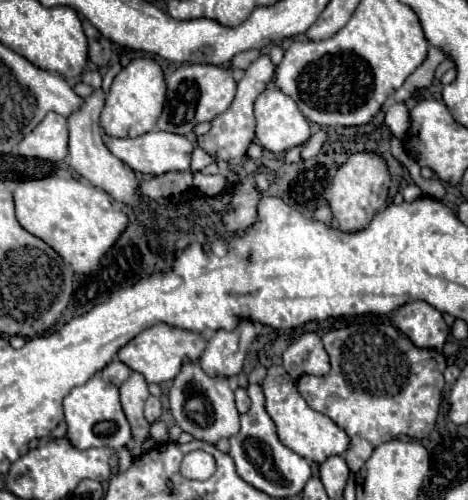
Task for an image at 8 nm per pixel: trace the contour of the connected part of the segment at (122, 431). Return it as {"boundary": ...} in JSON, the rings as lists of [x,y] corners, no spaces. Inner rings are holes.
{"boundary":[[[93,376],[87,384],[73,388],[63,400],[63,410],[67,422],[65,438],[77,450],[87,450],[87,448],[121,450],[131,440],[131,430],[119,404],[119,390],[113,384],[103,382],[101,376]]]}

